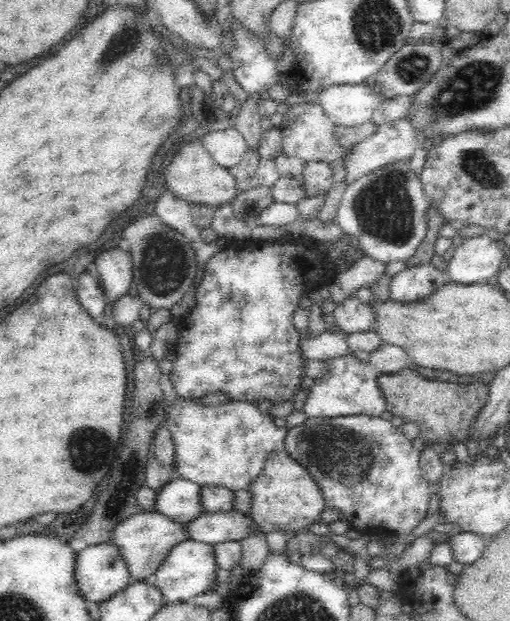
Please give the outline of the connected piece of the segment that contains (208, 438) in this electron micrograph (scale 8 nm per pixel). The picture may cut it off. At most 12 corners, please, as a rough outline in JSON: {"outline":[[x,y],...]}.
{"outline":[[241,401],[167,408],[174,477],[248,488],[287,429]]}

